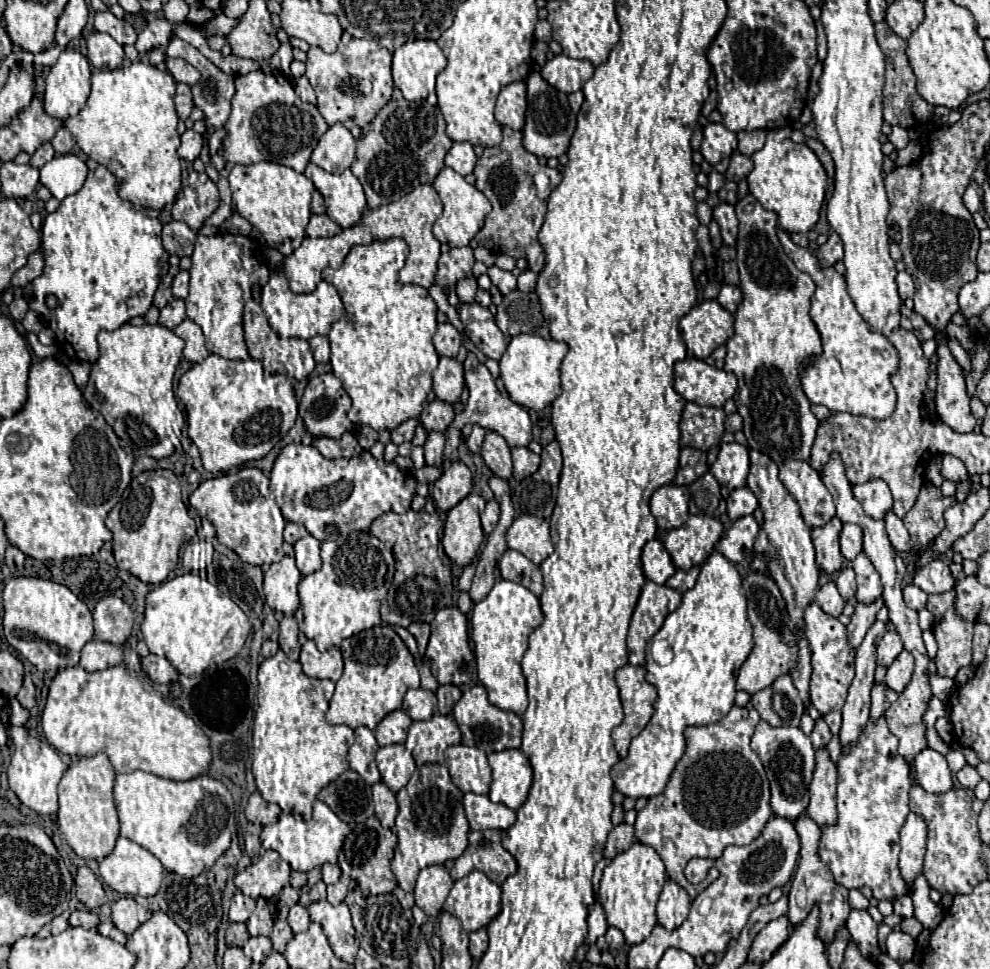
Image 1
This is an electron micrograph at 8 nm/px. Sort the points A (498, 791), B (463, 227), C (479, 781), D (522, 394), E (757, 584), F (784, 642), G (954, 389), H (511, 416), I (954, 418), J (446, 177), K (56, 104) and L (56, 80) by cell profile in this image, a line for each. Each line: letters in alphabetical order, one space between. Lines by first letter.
A
B J
C
D
E F
G I
H
K L

